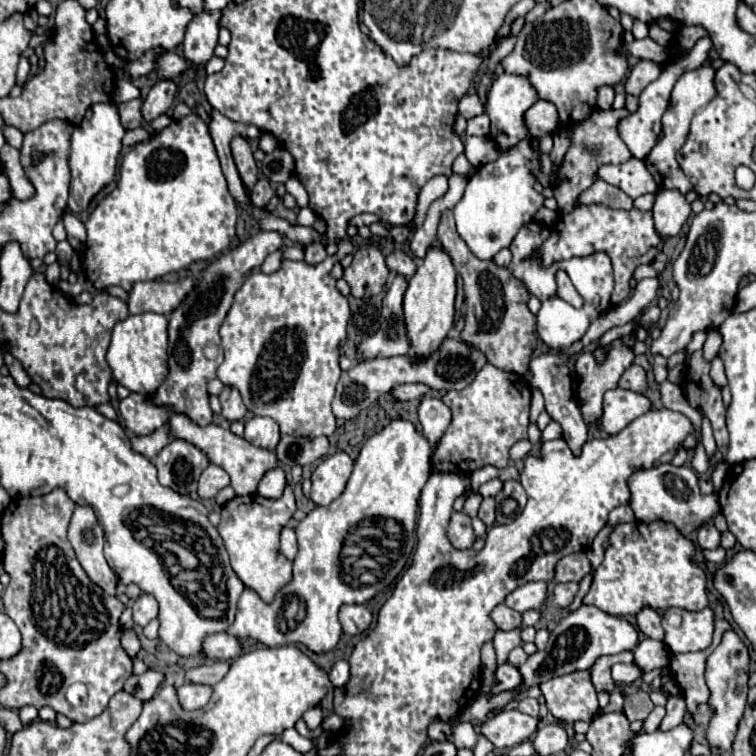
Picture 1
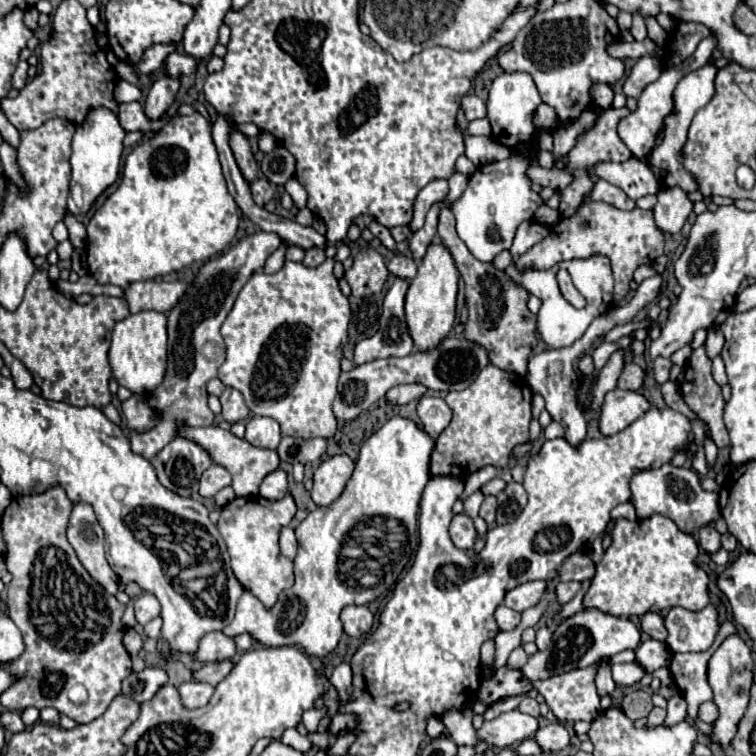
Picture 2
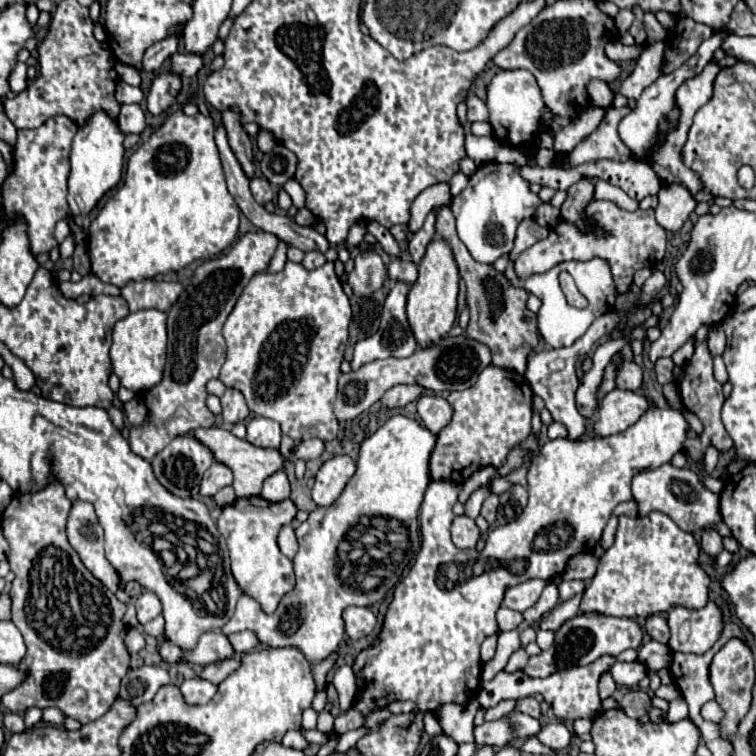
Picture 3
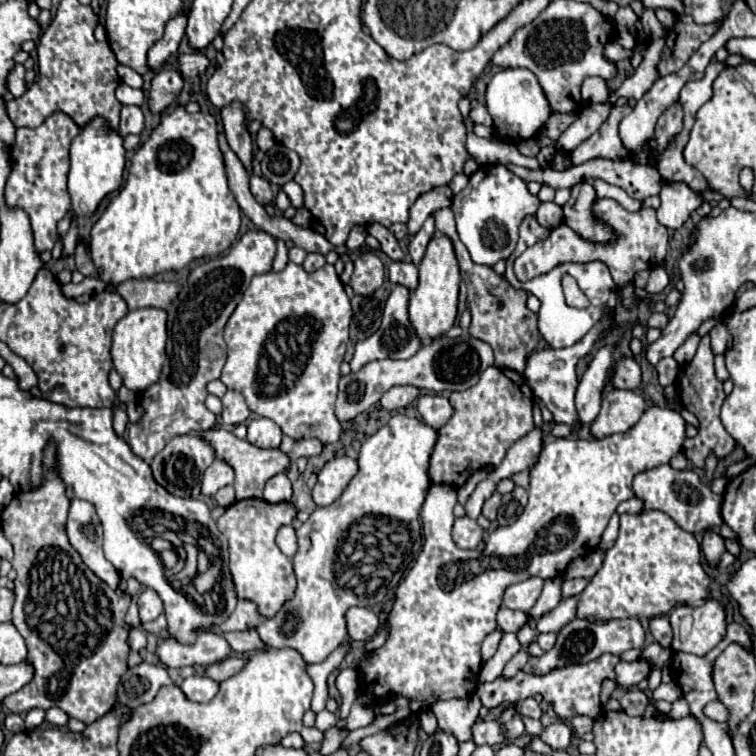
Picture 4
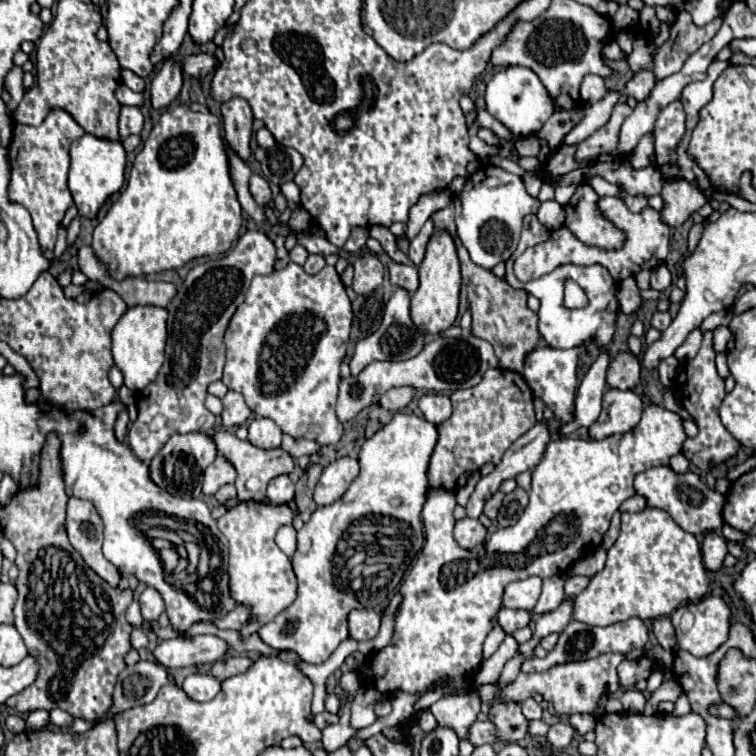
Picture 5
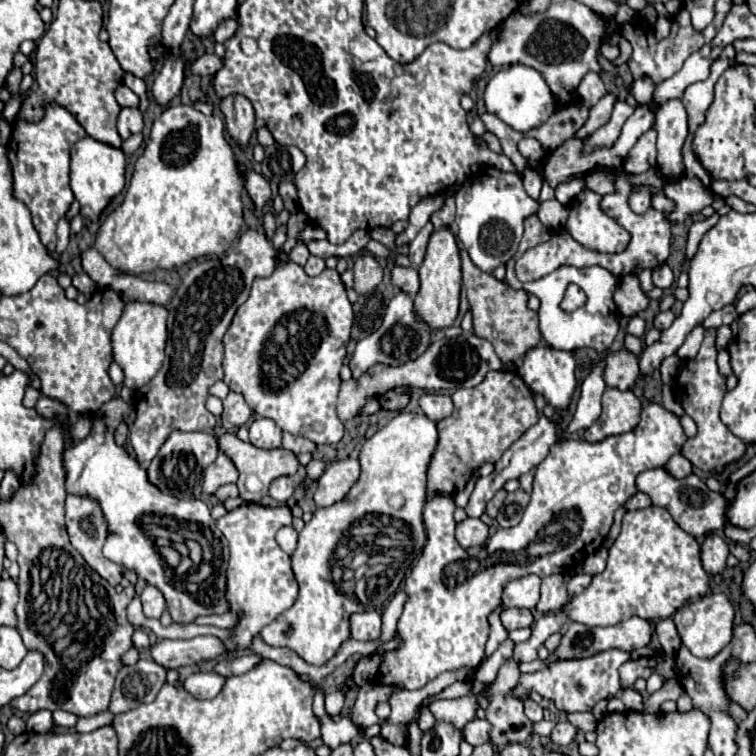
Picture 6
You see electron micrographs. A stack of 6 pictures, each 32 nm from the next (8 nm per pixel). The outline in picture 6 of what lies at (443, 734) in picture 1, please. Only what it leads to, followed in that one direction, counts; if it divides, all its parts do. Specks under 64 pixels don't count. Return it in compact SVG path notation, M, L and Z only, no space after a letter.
M422 706L422 708L418 710L418 716L416 716L416 724L420 726L420 730L426 732L428 728L434 726L434 722L436 722L436 718L434 718L432 712L428 710L428 706Z

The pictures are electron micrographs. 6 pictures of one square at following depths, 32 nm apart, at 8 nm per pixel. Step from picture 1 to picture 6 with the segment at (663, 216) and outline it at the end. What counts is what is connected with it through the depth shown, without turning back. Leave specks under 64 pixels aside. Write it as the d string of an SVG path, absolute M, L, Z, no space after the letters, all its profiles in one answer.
M682 176L680 180L666 182L664 194L676 202L676 210L670 214L672 222L682 222L690 214L702 212L714 200L714 196L700 180L686 178L686 176Z

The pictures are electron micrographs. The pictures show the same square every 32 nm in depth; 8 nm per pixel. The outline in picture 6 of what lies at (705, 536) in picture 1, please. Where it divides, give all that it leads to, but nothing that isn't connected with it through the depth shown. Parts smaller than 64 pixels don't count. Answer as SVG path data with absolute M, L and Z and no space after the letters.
M708 534L700 548L700 560L708 574L722 574L726 570L726 558L728 558L728 542L718 534Z

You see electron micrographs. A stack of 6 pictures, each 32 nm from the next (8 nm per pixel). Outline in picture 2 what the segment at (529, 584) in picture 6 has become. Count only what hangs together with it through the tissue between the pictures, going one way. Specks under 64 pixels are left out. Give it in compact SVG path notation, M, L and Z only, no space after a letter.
M530 580L530 582L524 582L512 590L506 592L506 598L504 598L504 606L516 610L516 612L524 612L526 608L534 606L540 602L542 594L546 590L546 582L544 580Z

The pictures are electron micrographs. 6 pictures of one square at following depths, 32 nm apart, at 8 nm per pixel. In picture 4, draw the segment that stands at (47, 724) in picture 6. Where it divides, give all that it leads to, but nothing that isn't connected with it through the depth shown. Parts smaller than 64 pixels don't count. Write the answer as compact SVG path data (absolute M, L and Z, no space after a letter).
M40 708L30 710L30 712L26 714L26 728L28 728L28 730L34 730L34 728L42 726L42 724L44 724L44 718L46 718L46 712L44 712L44 710L40 710Z

